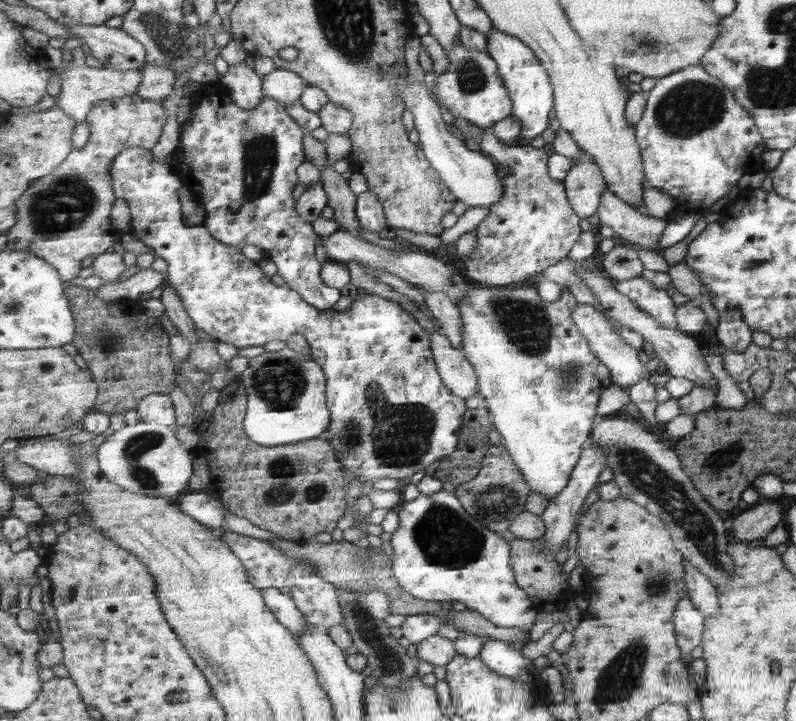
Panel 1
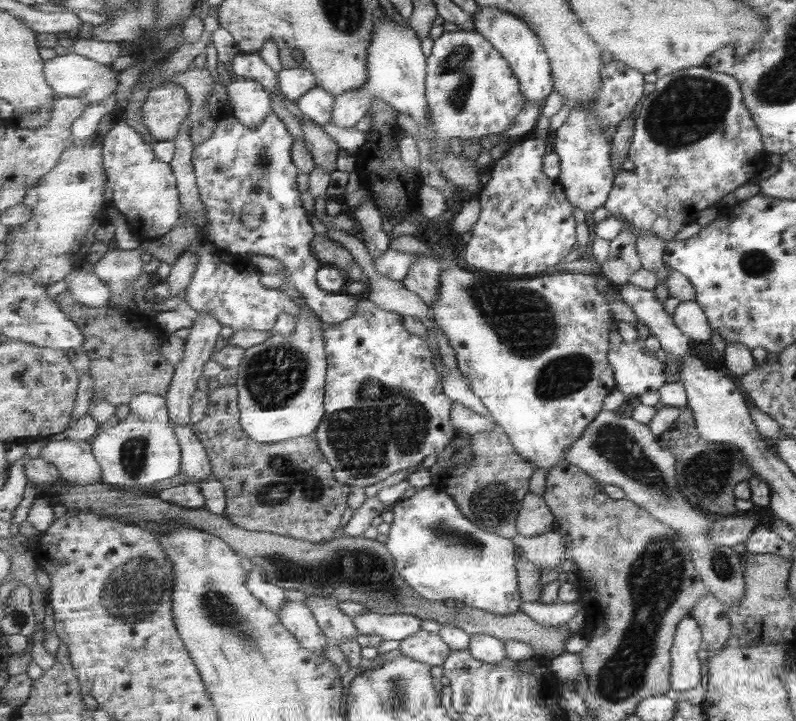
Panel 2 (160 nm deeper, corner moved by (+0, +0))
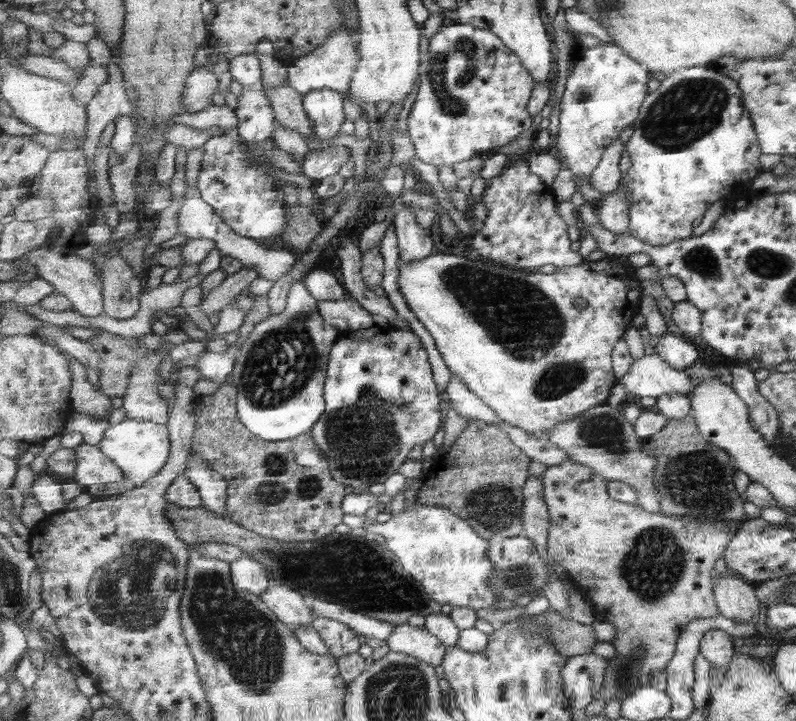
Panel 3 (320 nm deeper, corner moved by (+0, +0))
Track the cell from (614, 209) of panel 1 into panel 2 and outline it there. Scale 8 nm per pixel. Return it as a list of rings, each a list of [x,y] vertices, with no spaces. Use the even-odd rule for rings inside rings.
[[[628,220],[623,221],[623,227],[636,234],[637,250],[639,251],[642,268],[652,272],[658,278],[658,284],[666,284],[670,277],[670,267],[664,261],[663,255],[667,241],[659,238],[654,232],[642,232],[635,228]]]

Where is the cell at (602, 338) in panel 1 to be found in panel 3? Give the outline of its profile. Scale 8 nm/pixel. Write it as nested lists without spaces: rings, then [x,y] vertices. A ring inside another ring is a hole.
[[[658,353],[634,360],[627,374],[619,380],[627,394],[658,400],[664,395],[677,393],[689,398],[693,386],[689,376],[674,370]]]

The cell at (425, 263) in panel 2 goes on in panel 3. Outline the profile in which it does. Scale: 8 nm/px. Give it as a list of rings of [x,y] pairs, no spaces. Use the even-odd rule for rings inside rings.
[[[407,199],[403,200],[402,208],[395,213],[393,224],[396,227],[401,260],[410,263],[435,253],[435,245],[427,228],[417,222],[415,212],[404,205],[412,204]]]

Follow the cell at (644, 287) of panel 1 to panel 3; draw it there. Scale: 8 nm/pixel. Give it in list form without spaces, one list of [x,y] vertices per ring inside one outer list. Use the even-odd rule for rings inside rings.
[[[668,332],[659,338],[654,350],[677,371],[685,371],[697,361],[697,350],[692,344]]]

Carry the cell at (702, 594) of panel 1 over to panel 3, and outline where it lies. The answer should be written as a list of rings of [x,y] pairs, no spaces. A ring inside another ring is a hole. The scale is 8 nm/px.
[[[706,630],[700,640],[699,654],[721,674],[725,674],[727,665],[733,656],[731,638],[721,630]]]

